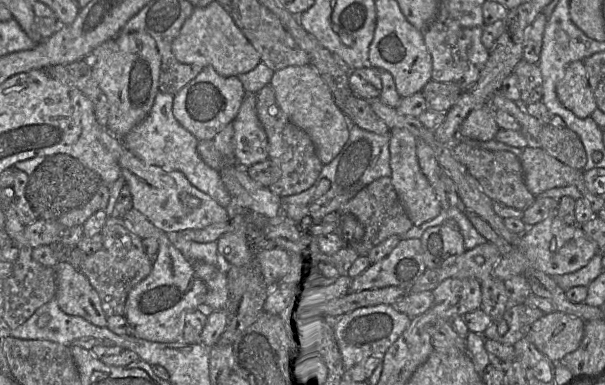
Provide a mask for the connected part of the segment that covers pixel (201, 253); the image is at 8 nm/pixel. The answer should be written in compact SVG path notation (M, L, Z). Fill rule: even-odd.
M180 232L167 233L173 245L189 260L204 262L218 267L221 272L227 272L231 266L218 253L217 242L199 243L185 239Z

